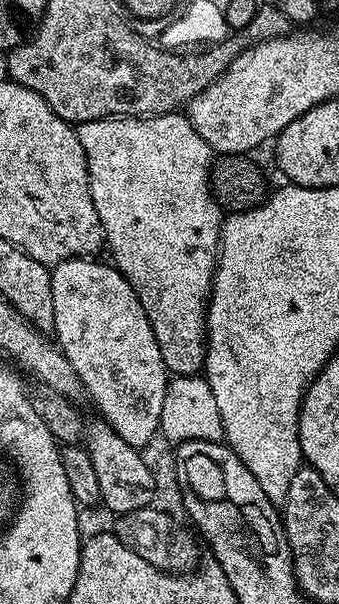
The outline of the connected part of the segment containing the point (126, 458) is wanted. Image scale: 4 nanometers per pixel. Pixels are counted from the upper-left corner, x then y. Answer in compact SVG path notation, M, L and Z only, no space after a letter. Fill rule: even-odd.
M106 421L86 423L85 449L89 452L89 460L93 460L93 472L101 487L102 505L107 505L112 510L112 515L122 516L156 501L155 478L151 475L146 460L139 455L142 453L136 447L125 444L125 440L121 440L121 436L117 436Z

